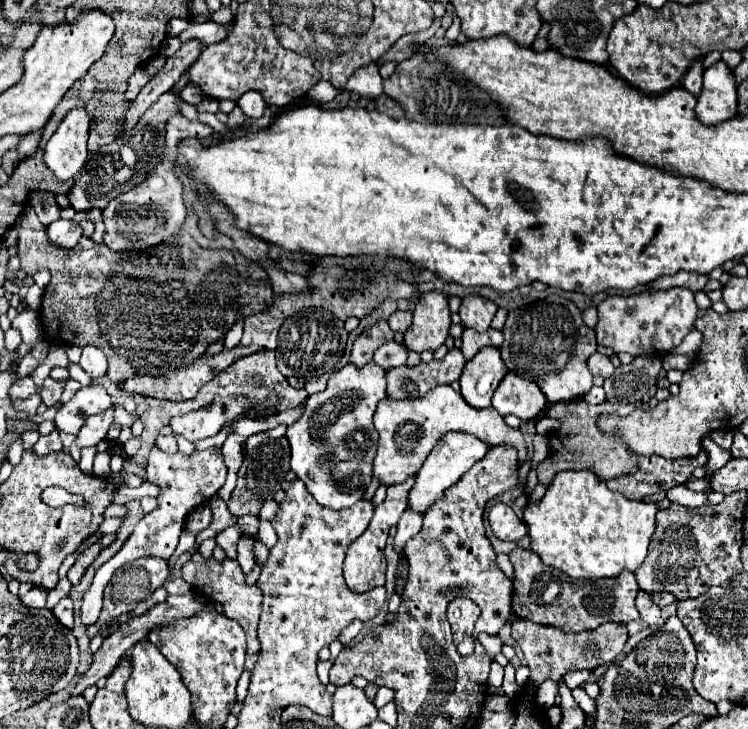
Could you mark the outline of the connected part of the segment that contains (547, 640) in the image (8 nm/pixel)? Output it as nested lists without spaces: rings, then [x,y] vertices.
[[[517,618],[513,622],[513,640],[521,646],[527,666],[531,670],[529,678],[529,692],[533,692],[543,680],[559,680],[569,670],[593,670],[601,664],[611,664],[615,658],[623,652],[623,646],[627,642],[627,628],[625,624],[607,622],[595,630],[585,630],[581,634],[563,632],[553,626],[541,626],[523,618]]]

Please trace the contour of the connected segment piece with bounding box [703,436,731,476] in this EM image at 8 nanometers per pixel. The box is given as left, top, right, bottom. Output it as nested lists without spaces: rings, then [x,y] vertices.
[[[709,436],[703,440],[703,446],[711,446],[711,456],[709,456],[711,460],[705,464],[705,472],[707,472],[707,476],[711,476],[715,470],[723,468],[723,466],[731,460],[731,452],[719,448],[715,442],[709,440]]]

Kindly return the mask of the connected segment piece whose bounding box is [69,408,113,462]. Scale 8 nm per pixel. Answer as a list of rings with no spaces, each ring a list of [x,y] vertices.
[[[109,408],[107,412],[103,412],[103,414],[97,414],[97,416],[91,416],[85,424],[83,424],[83,428],[77,432],[77,440],[75,440],[75,444],[69,448],[69,454],[79,462],[79,458],[81,458],[81,448],[85,448],[85,446],[97,446],[101,440],[105,440],[105,436],[107,436],[107,430],[109,430],[109,426],[113,424],[113,408]]]

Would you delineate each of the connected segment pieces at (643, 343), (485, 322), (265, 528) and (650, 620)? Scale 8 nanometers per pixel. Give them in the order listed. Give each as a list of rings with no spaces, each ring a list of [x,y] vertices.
[[[671,288],[659,292],[643,292],[633,296],[609,296],[599,306],[599,324],[595,328],[597,342],[611,348],[615,354],[629,352],[641,354],[665,354],[681,344],[681,340],[693,330],[697,318],[695,294],[687,288]]]
[[[467,296],[461,302],[459,316],[465,328],[473,328],[477,332],[485,332],[491,326],[491,320],[497,312],[497,306],[481,296]]]
[[[268,520],[259,521],[259,539],[271,549],[277,542],[278,536]]]
[[[641,590],[641,592],[637,594],[635,604],[637,604],[637,610],[639,610],[641,618],[643,618],[647,624],[657,624],[657,622],[659,622],[659,618],[661,618],[661,608],[651,600],[651,594],[647,594],[647,592]]]

